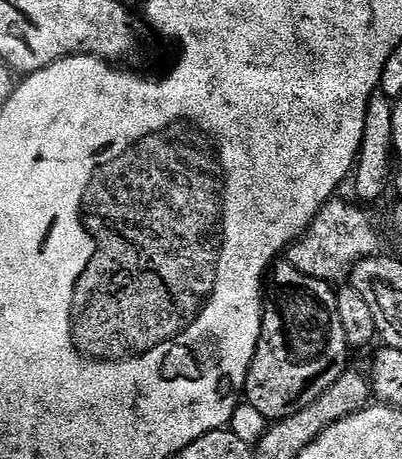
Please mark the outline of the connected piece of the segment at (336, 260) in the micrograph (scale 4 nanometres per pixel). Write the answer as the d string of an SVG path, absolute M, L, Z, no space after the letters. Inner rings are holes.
M335 198L319 210L310 227L288 249L288 263L296 271L308 278L335 282L341 276L349 277L354 265L383 251L377 226L370 221L368 213L361 212L359 205L354 204Z

